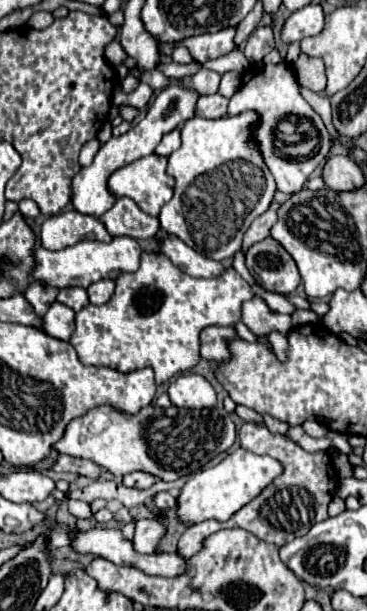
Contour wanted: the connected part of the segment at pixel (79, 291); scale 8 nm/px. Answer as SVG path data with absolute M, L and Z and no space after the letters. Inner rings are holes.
M66 287L58 293L58 301L68 305L70 309L74 311L80 311L82 307L86 307L90 301L88 301L88 293L84 287Z

